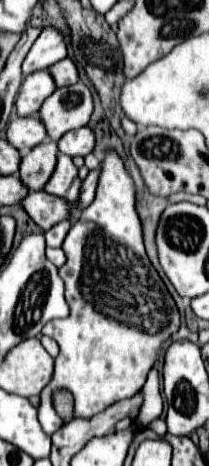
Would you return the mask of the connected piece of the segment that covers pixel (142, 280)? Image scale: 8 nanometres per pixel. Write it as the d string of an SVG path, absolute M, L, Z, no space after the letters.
M113 149L105 153L105 159L101 163L95 201L79 213L79 219L73 223L63 241L63 251L67 255L67 263L59 269L59 275L65 281L65 299L71 307L71 315L65 319L53 319L43 327L43 335L55 339L59 345L53 379L39 395L41 405L37 411L39 423L45 433L55 433L63 425L51 405L51 393L59 387L65 387L73 393L77 419L89 419L109 405L139 393L149 369L157 359L159 347L179 329L181 323L175 301L171 299L161 277L147 259L141 237L141 221L135 211L135 187L123 167L121 157Z

